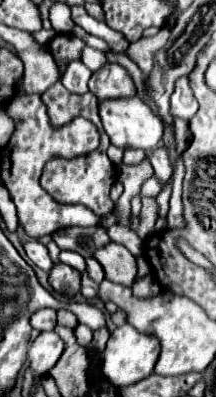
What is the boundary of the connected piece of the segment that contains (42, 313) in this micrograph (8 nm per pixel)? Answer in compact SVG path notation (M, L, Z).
M44 308L44 310L38 310L32 318L30 318L30 324L34 330L54 330L56 326L56 310L52 308Z

